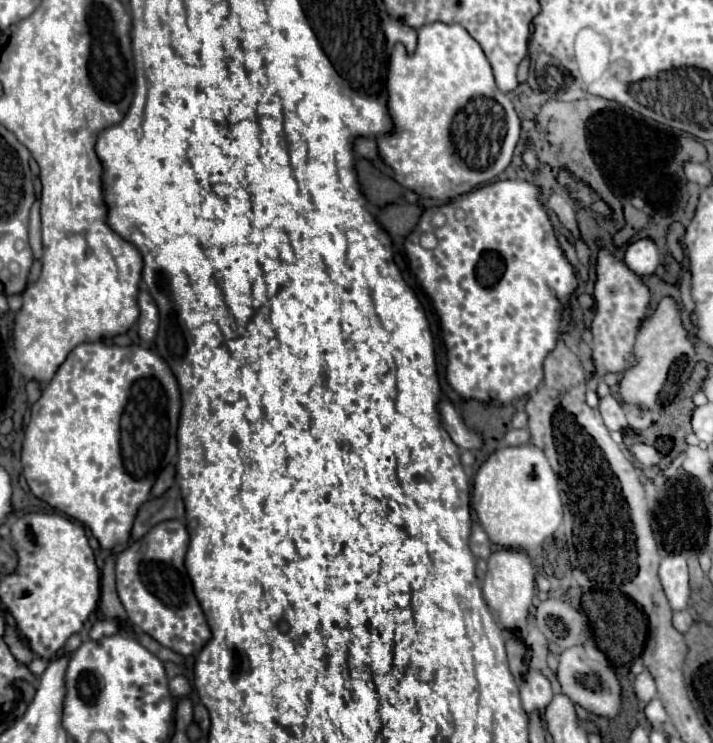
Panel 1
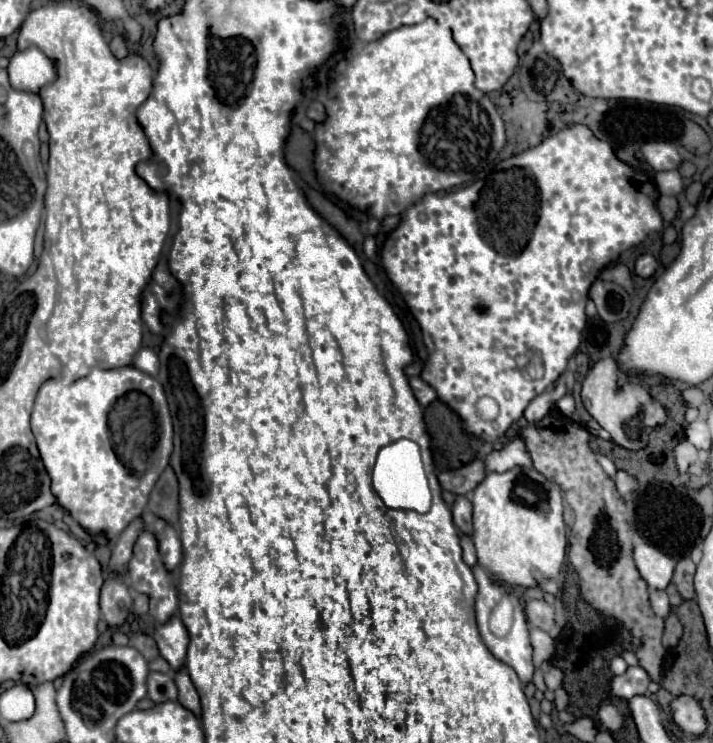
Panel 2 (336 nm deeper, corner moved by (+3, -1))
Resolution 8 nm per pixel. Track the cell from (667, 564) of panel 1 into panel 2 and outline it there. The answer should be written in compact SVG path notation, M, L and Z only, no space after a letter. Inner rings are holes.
M639 544L633 550L633 558L637 564L637 570L641 572L641 578L647 582L649 588L655 590L665 590L667 584L671 582L673 570L675 570L675 560L663 554L661 550L649 546L649 544Z

